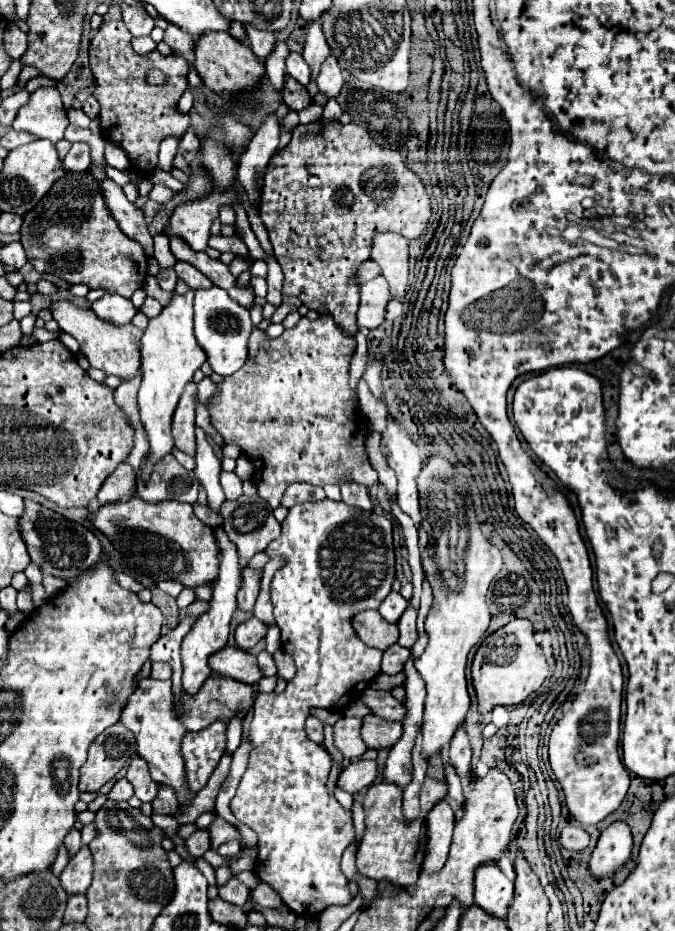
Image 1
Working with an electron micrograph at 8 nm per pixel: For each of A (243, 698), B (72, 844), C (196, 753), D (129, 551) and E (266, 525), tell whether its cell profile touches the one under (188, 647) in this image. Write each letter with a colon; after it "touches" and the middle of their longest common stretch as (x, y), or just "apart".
A: touches (199, 688)
B: apart
C: apart
D: touches (217, 556)
E: touches (232, 544)

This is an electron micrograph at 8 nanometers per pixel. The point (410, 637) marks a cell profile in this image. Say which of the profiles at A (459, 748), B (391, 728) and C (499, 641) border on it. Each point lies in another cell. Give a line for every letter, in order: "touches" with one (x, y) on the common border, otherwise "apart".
A: apart
B: apart
C: apart

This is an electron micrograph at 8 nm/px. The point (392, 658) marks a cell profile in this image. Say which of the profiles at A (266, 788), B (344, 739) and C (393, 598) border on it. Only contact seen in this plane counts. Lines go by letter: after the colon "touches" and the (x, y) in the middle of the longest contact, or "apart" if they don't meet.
A: touches (380, 662)
B: apart
C: apart

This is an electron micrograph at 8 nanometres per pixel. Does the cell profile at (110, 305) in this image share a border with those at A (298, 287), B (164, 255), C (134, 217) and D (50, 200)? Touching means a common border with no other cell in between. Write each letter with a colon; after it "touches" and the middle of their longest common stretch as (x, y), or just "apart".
A: apart
B: apart
C: apart
D: touches (117, 294)

